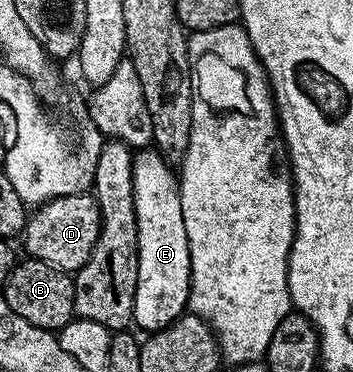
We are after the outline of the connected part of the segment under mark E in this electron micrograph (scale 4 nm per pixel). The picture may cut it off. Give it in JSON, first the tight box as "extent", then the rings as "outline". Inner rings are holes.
{"extent":[132,148,190,332],"outline":[[[142,148],[134,154],[132,180],[138,233],[138,275],[134,301],[135,327],[153,332],[163,330],[187,313],[190,300],[190,249],[180,204],[179,179],[157,150]]]}

